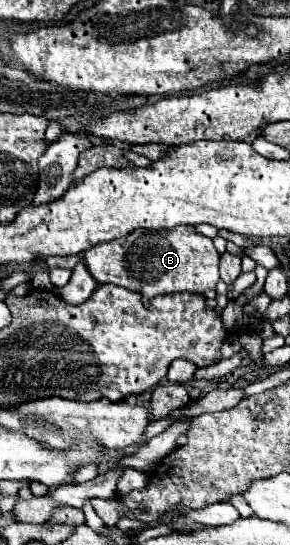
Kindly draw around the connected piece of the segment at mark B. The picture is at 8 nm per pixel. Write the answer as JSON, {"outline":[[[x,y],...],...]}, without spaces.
{"outline":[[[175,226],[171,230],[133,230],[125,238],[101,242],[83,252],[89,274],[99,284],[119,284],[143,294],[145,300],[157,294],[191,292],[205,294],[219,282],[219,252],[211,238],[199,234],[193,226]]]}

